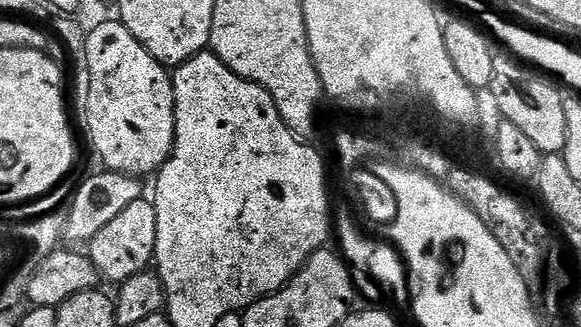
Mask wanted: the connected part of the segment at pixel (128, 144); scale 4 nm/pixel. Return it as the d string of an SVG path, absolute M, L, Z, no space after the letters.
M119 20L101 22L85 35L87 60L84 69L89 69L89 95L85 98L85 130L95 153L101 157L101 166L120 174L134 176L156 175L169 159L175 140L175 100L173 99L173 79L170 71L127 32Z

